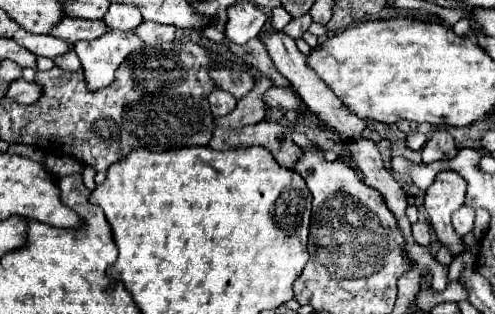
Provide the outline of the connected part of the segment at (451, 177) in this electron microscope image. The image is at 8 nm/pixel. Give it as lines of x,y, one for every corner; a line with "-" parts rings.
456,171
438,173
434,183
426,189
426,197
424,197
424,207
430,225
434,227
440,243
452,249
452,255
464,251
462,239
454,233
450,223
452,213
464,205
464,197
466,197
466,181

